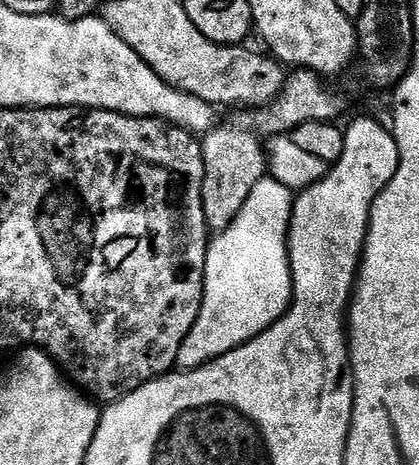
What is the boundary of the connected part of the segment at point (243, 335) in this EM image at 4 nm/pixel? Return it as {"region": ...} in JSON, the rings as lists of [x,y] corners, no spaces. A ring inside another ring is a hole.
{"region":[[[268,176],[261,179],[255,184],[255,188],[251,188],[251,196],[247,196],[247,204],[243,204],[243,208],[235,216],[235,220],[225,230],[220,231],[216,235],[217,238],[208,243],[205,252],[205,295],[201,301],[201,311],[195,320],[195,324],[191,328],[191,332],[183,340],[183,344],[177,353],[177,366],[181,370],[194,370],[200,366],[206,366],[208,362],[214,362],[219,356],[223,356],[227,352],[231,352],[235,348],[239,348],[245,342],[250,342],[255,336],[259,336],[267,328],[271,328],[271,324],[275,324],[285,315],[289,309],[289,304],[293,300],[293,281],[289,272],[289,213],[293,209],[294,191],[289,190],[283,184],[276,182],[274,178]]]}

